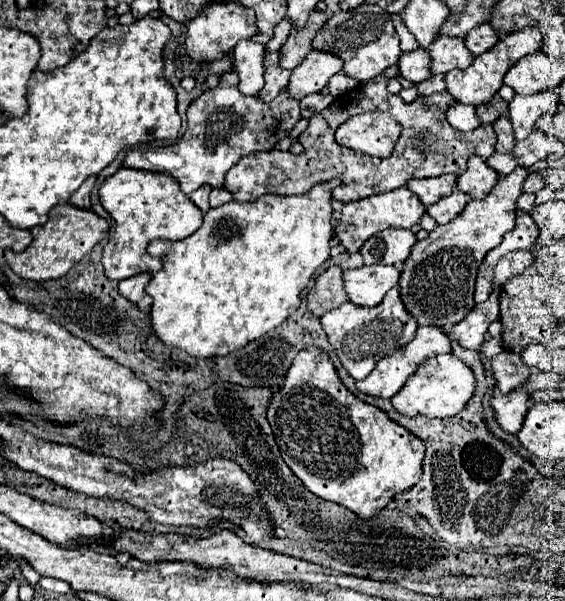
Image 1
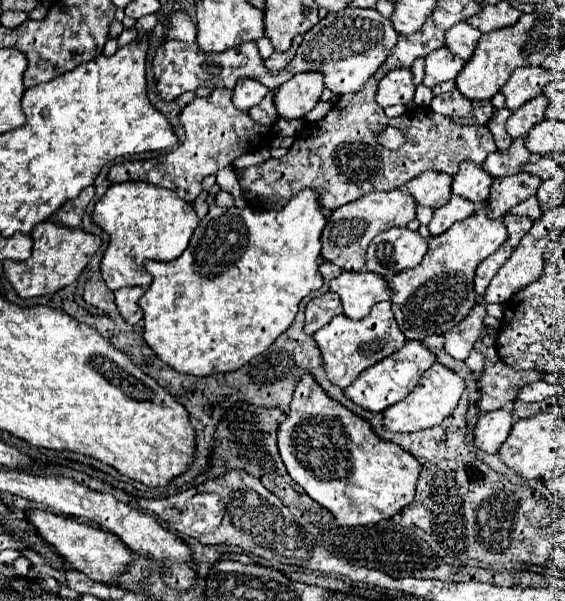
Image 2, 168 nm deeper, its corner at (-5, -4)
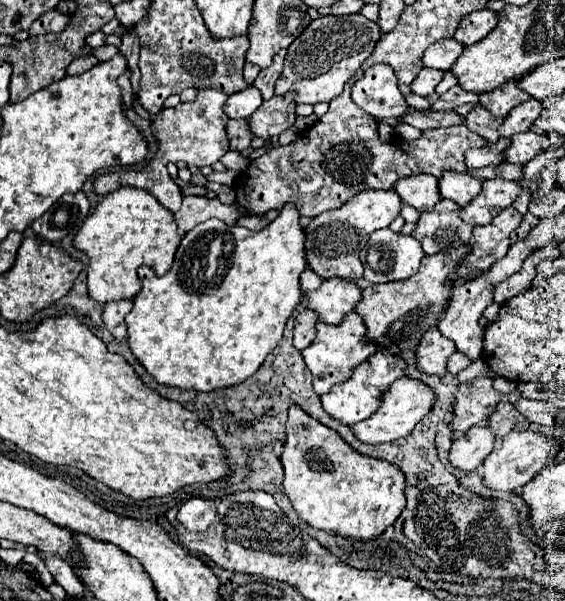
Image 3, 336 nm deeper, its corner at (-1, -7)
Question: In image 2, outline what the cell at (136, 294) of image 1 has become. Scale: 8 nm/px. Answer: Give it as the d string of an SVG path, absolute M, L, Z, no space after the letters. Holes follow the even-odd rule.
M133 286L133 288L119 288L115 292L115 304L119 314L123 316L123 320L127 320L127 324L137 324L143 318L141 308L137 306L137 300L143 296L143 288Z

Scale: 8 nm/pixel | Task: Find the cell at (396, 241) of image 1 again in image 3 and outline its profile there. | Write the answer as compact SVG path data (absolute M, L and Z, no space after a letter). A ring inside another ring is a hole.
M389 227L375 231L367 247L361 251L365 279L369 283L389 283L407 279L417 273L425 257L419 241L413 235L395 233Z

